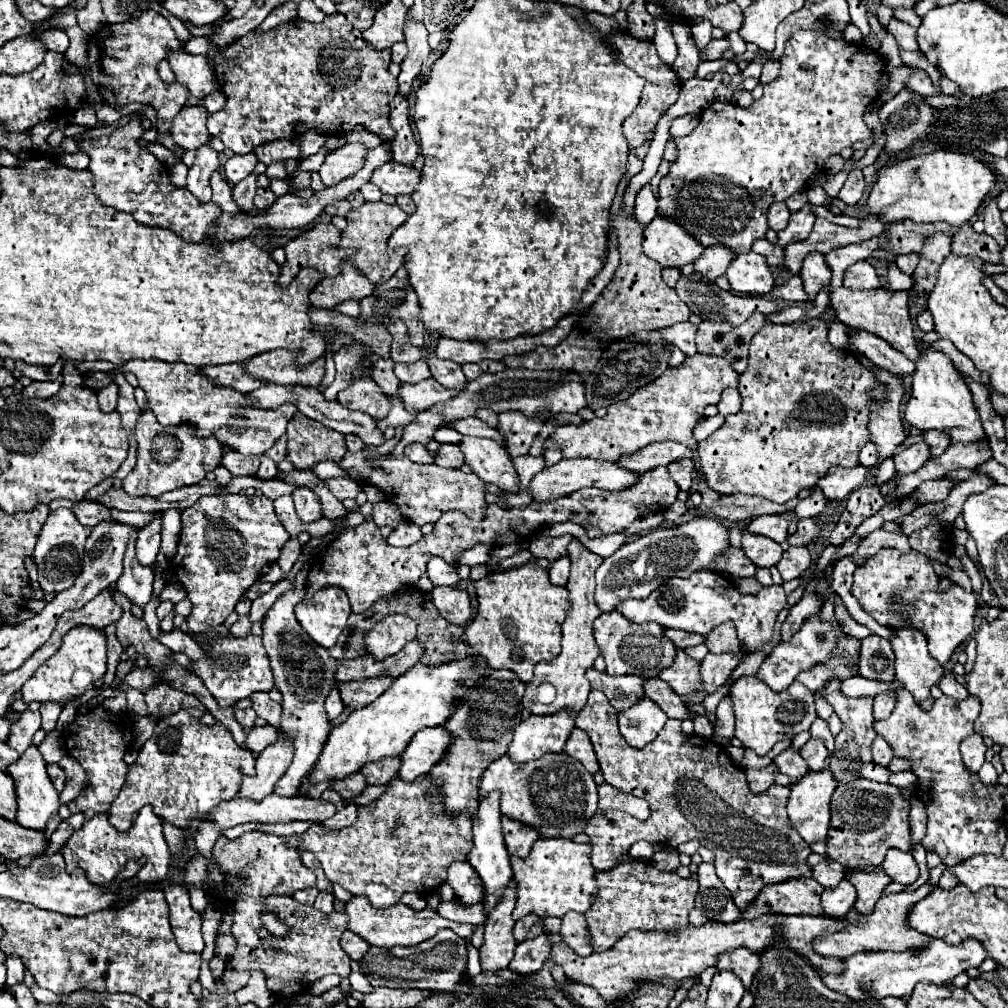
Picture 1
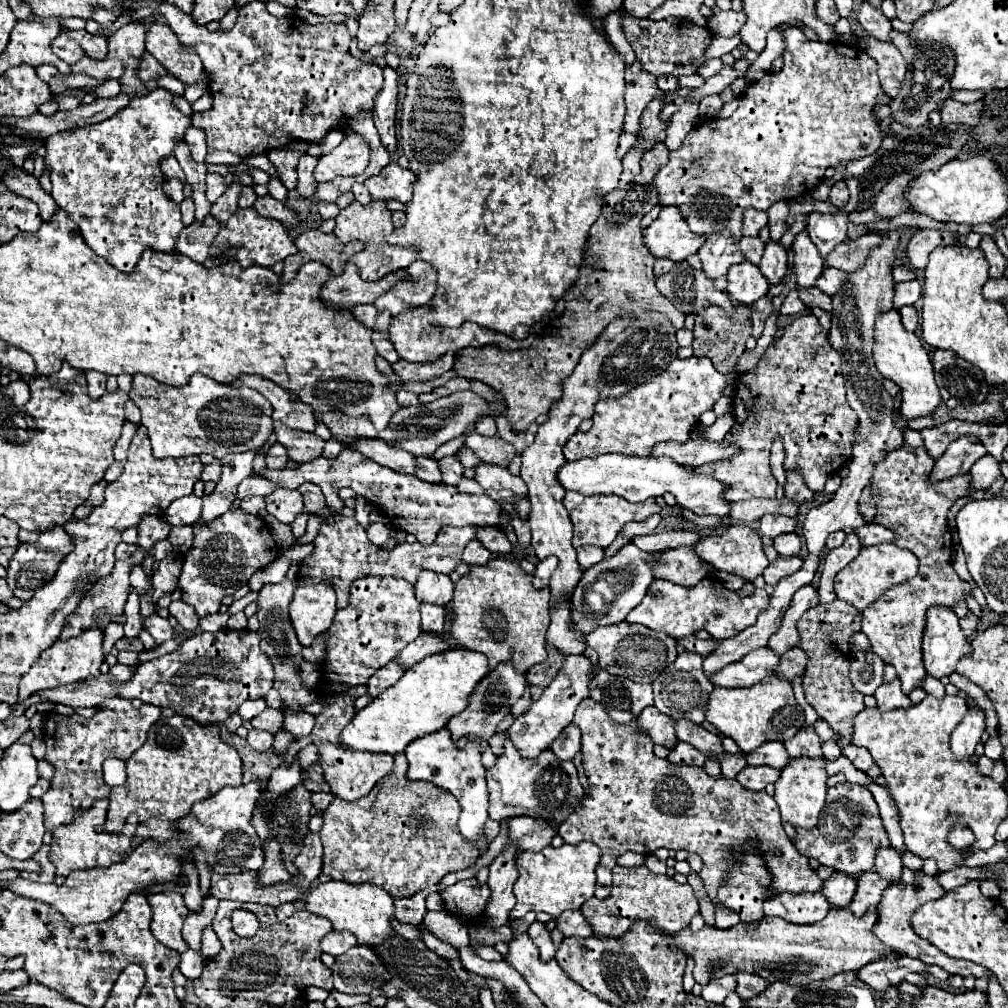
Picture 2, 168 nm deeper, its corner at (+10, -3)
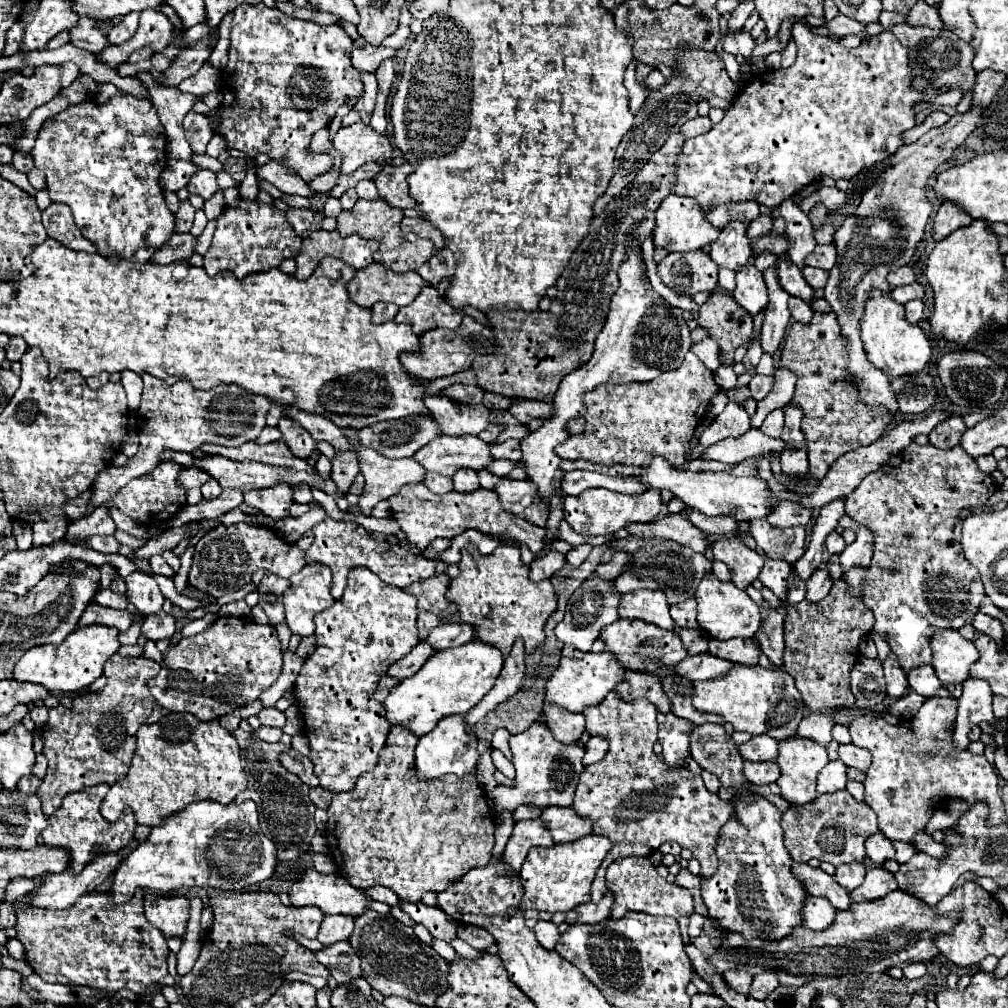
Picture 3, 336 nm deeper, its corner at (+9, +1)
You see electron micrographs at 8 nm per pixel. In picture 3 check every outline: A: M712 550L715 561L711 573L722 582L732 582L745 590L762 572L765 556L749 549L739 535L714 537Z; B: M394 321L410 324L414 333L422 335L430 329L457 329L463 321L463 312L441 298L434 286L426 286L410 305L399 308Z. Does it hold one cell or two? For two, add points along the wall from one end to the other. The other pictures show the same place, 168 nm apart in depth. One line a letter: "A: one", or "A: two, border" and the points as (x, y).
A: two, border (715, 561), (720, 560), (727, 567), (731, 581)
B: one

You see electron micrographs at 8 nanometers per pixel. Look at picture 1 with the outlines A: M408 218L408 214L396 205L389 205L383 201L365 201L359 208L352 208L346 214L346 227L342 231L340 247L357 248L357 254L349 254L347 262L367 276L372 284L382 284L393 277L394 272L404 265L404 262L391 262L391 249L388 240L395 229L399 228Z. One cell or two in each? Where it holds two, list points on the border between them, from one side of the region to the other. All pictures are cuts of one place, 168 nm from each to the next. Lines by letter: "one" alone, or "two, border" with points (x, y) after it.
A: one

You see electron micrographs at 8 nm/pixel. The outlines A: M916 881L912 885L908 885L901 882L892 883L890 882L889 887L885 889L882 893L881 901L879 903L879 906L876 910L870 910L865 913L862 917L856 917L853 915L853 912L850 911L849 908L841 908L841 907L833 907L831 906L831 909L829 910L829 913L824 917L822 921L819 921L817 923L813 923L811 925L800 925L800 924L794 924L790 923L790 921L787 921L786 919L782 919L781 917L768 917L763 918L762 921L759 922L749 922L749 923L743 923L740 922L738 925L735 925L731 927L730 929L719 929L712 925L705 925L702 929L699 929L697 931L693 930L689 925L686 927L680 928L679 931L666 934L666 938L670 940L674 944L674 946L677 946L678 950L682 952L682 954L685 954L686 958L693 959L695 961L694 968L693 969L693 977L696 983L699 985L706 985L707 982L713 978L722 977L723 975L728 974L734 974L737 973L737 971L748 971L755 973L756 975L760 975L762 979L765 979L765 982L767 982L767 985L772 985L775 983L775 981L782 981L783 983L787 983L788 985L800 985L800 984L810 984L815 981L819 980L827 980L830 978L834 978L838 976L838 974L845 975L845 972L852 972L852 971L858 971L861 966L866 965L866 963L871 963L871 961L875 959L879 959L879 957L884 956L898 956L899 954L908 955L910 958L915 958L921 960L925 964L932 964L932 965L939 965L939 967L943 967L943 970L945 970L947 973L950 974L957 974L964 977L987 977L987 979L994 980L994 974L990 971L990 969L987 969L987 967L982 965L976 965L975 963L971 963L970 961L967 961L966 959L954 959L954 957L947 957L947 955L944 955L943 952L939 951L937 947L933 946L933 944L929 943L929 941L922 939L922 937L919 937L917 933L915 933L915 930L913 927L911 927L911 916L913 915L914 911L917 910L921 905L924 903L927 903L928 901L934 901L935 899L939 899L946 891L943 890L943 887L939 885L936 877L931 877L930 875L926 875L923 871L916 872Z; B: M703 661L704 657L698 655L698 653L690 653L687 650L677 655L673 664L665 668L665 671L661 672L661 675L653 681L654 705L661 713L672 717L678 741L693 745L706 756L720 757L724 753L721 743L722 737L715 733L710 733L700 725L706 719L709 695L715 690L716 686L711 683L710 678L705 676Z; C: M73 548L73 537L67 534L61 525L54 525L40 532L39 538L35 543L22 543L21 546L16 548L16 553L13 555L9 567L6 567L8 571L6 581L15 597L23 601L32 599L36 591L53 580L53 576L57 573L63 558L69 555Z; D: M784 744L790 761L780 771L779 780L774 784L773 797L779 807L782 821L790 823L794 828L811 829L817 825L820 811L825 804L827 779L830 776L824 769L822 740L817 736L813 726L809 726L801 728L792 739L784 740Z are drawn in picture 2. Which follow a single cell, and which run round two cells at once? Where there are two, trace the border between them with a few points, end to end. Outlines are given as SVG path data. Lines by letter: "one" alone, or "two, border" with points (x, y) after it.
A: two, border (877, 909), (877, 918), (871, 930), (883, 943), (899, 953)
B: two, border (674, 720), (685, 717), (699, 724)
C: one
D: two, border (821, 758), (798, 757), (790, 759)

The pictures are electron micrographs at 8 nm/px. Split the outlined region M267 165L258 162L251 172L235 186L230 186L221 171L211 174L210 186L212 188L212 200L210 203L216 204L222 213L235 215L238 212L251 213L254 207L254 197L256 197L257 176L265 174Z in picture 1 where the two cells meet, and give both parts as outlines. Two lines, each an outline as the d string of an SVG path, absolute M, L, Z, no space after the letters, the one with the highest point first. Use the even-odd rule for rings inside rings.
M258 162L251 172L250 176L247 176L235 186L232 186L232 198L235 204L238 204L239 211L245 213L251 213L254 207L254 197L256 197L256 180L257 176L265 174L267 165L262 162Z
M215 171L211 174L210 186L212 188L212 200L210 203L216 204L222 213L228 215L235 215L240 212L238 204L235 204L231 195L232 186L225 180L221 171Z

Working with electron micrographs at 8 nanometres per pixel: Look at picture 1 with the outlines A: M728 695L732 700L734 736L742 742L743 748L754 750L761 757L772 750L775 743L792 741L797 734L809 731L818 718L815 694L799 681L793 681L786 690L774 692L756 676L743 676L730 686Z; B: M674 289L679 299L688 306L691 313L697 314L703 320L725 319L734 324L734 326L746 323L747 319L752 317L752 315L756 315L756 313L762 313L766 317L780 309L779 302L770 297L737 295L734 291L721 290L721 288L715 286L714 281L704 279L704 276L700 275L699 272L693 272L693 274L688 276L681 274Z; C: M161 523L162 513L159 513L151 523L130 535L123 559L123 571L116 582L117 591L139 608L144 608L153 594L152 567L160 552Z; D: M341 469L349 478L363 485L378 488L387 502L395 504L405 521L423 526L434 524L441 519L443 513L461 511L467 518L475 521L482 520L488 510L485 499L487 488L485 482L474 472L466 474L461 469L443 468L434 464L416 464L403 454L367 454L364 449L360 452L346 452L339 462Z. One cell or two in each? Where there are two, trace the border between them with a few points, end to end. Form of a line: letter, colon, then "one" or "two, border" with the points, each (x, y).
A: one
B: one
C: two, border (137, 532), (134, 543), (136, 559), (142, 565), (151, 567)
D: one

